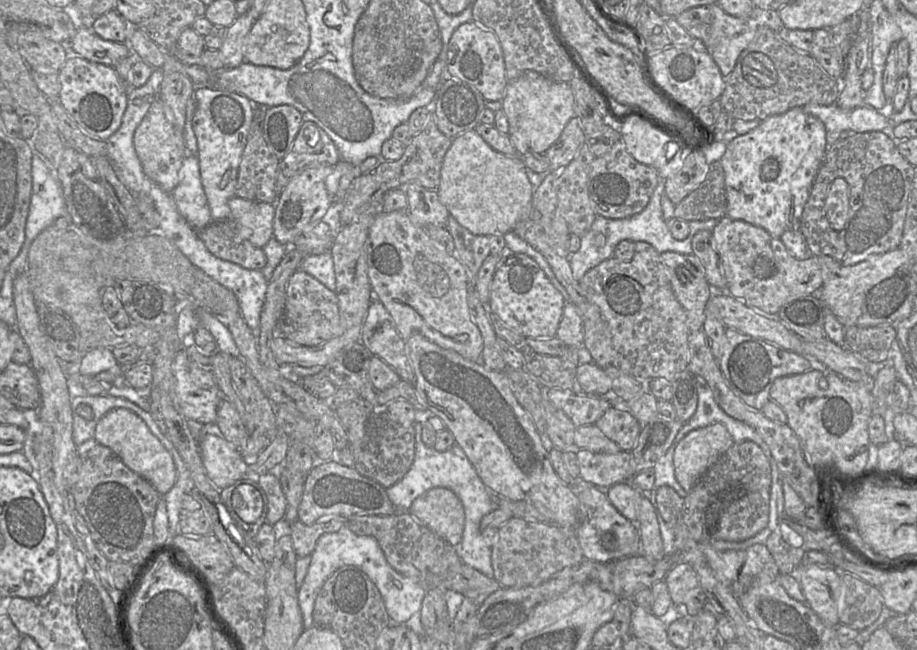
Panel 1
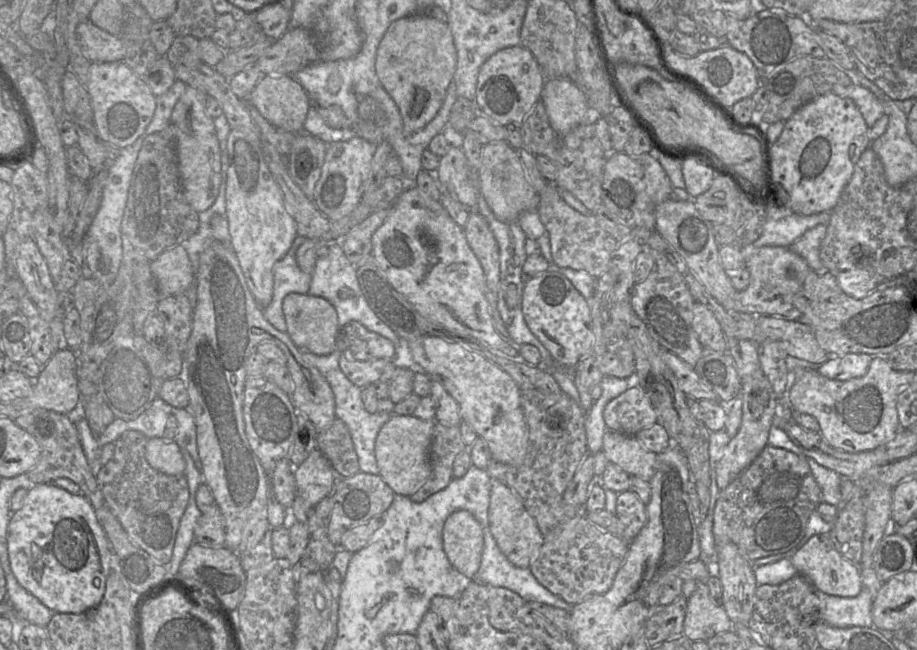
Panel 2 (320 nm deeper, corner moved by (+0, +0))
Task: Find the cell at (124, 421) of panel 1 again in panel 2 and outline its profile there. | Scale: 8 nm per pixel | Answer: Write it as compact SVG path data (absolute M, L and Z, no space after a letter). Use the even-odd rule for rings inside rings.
M161 438L148 439L145 457L153 469L165 475L181 475L185 471L186 464L180 448L172 441Z

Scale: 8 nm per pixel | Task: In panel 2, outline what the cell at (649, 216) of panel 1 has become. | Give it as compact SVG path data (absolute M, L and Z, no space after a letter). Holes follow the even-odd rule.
M770 206L761 236L752 244L741 248L744 257L749 258L764 246L788 248L808 230L819 224L829 224L830 211L818 214L801 215L779 206Z

